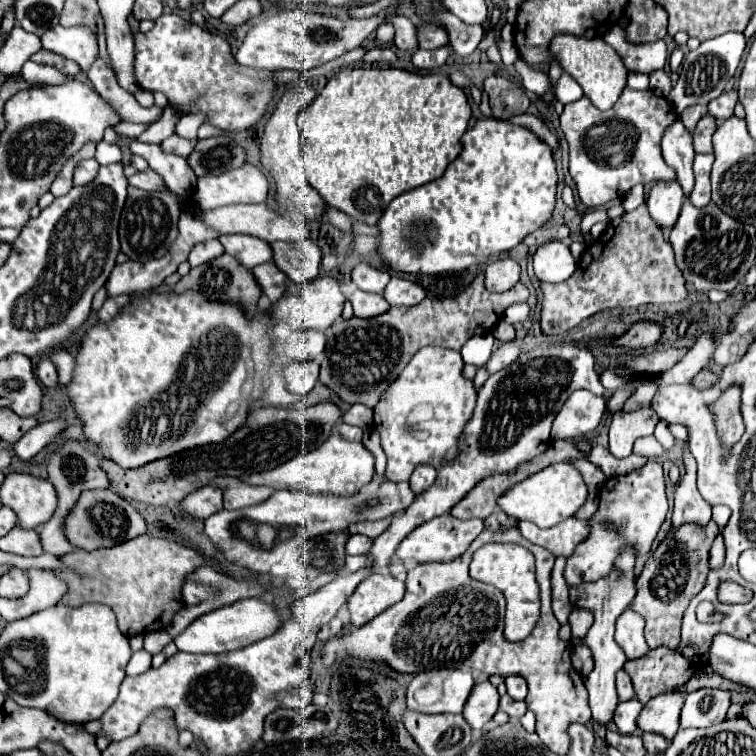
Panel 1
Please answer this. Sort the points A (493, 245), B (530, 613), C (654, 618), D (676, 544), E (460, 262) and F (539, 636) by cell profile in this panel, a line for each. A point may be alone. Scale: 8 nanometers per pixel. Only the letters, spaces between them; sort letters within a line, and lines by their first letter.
A E
B
C D
F

